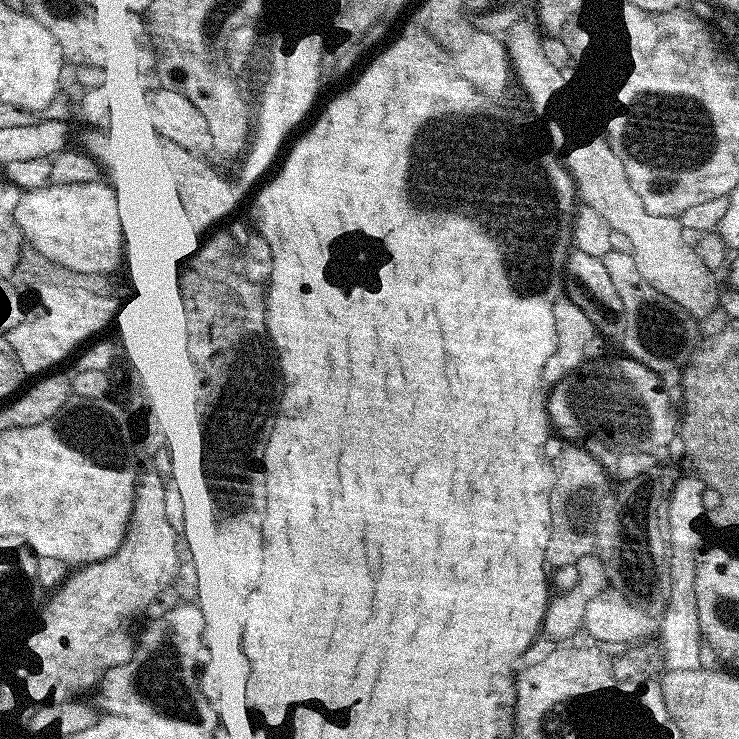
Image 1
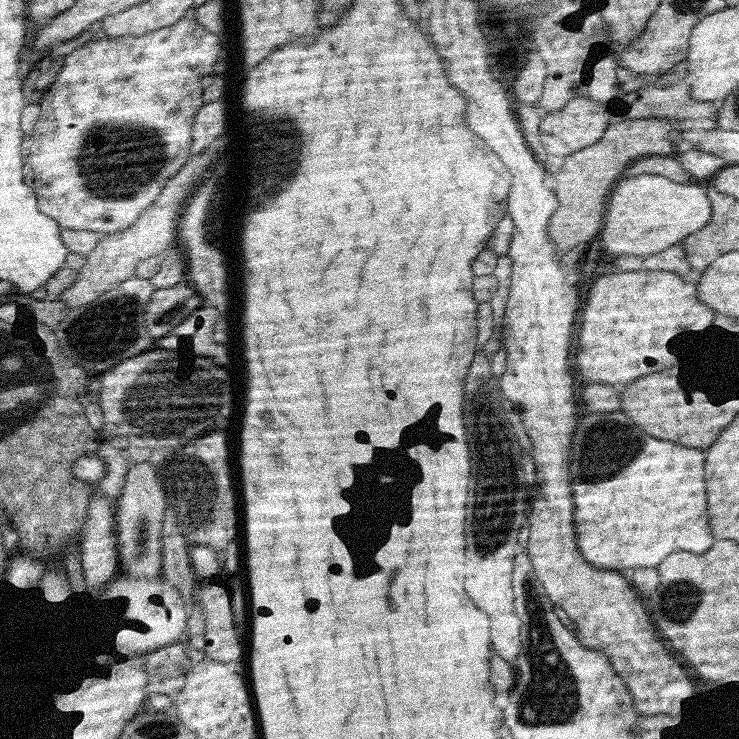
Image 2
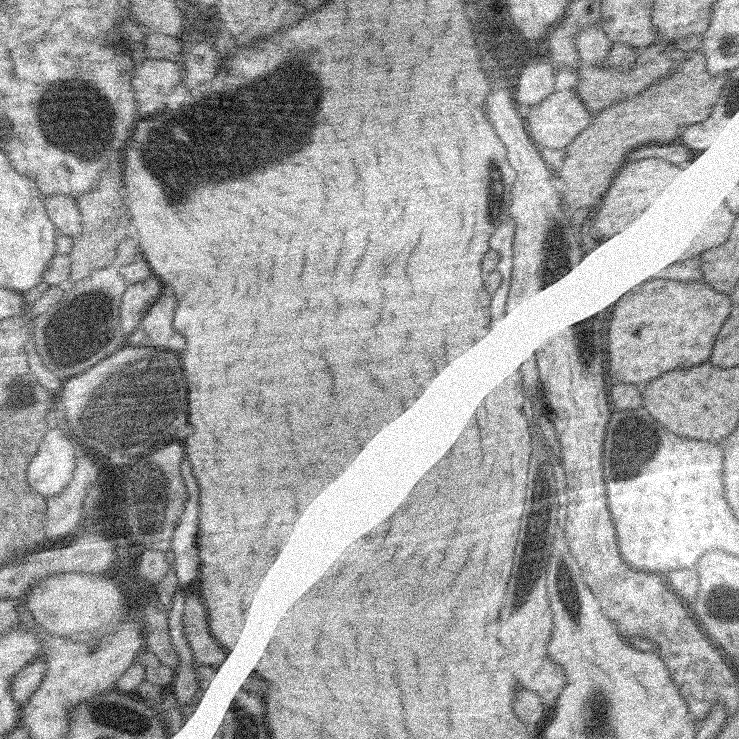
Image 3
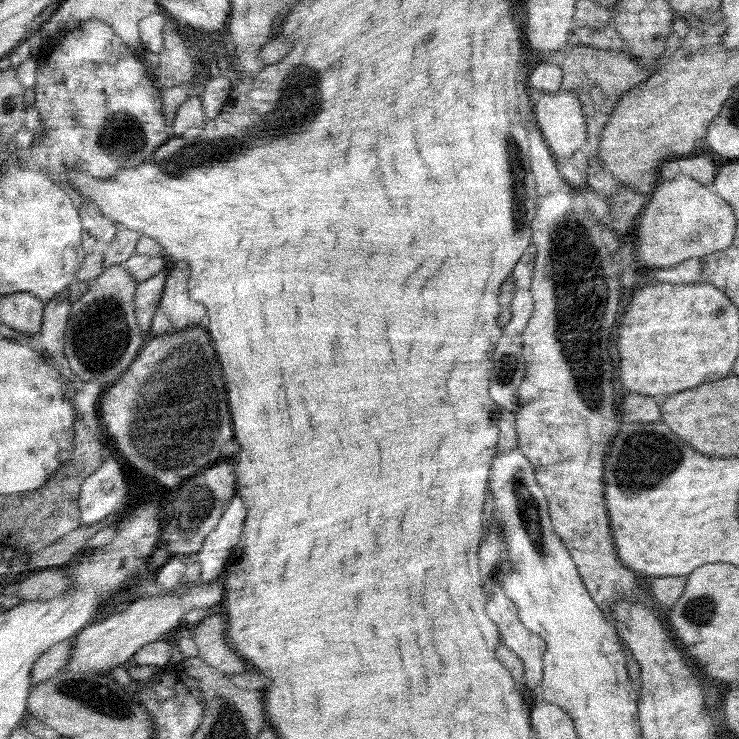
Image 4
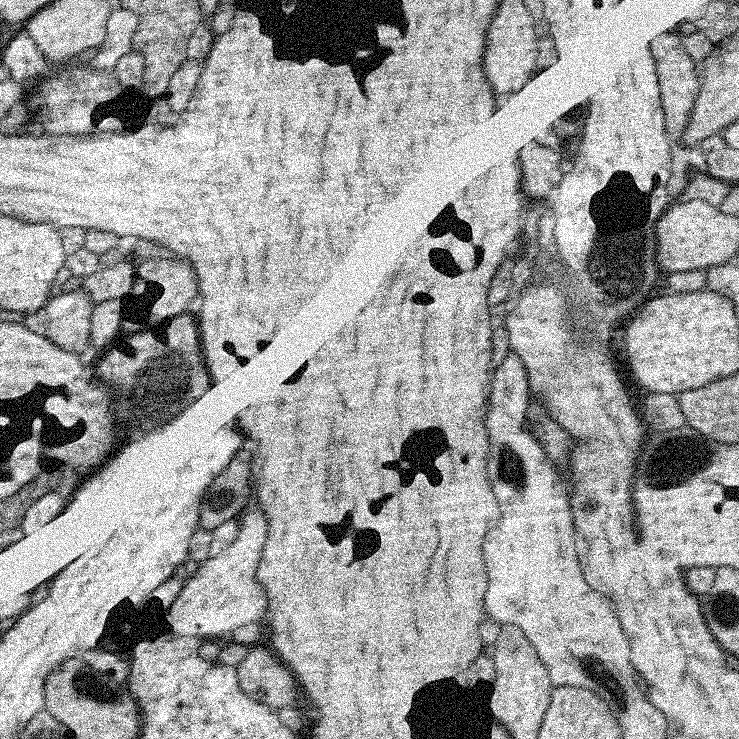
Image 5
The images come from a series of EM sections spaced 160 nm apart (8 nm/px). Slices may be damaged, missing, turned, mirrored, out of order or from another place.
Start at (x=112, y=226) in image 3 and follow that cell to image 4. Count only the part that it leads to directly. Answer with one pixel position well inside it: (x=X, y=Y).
(x=125, y=246)

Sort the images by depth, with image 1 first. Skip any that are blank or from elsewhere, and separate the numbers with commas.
1, 2, 3, 4, 5

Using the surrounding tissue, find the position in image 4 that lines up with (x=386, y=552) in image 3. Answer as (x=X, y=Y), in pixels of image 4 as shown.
(x=356, y=519)

